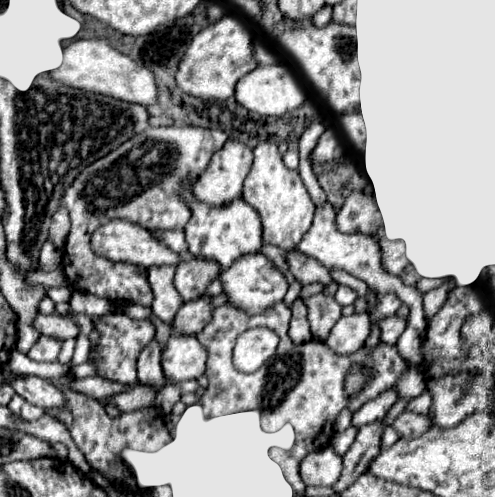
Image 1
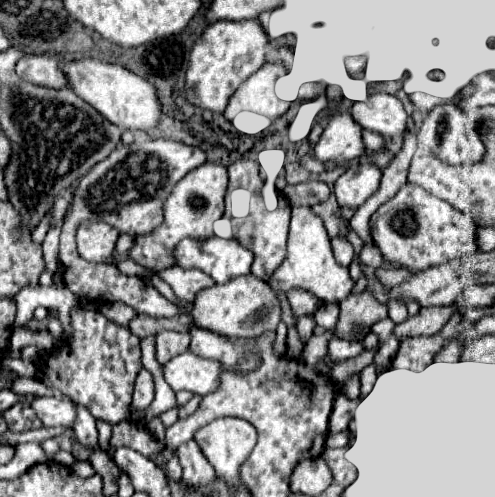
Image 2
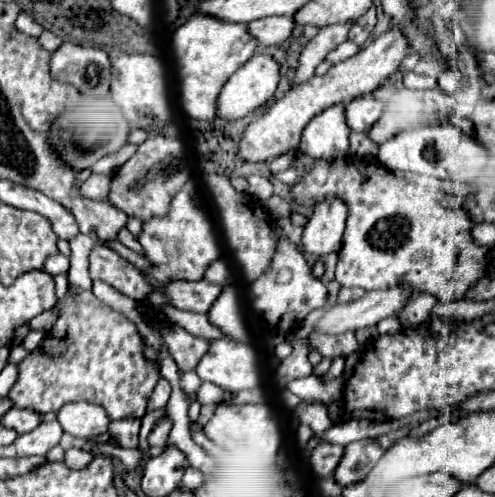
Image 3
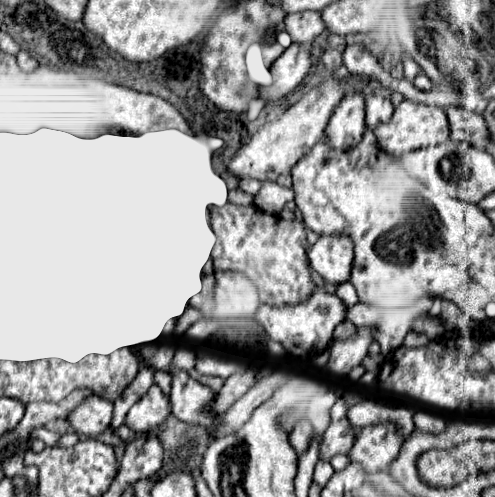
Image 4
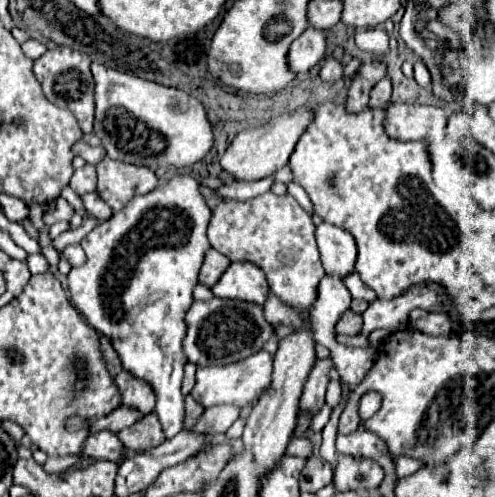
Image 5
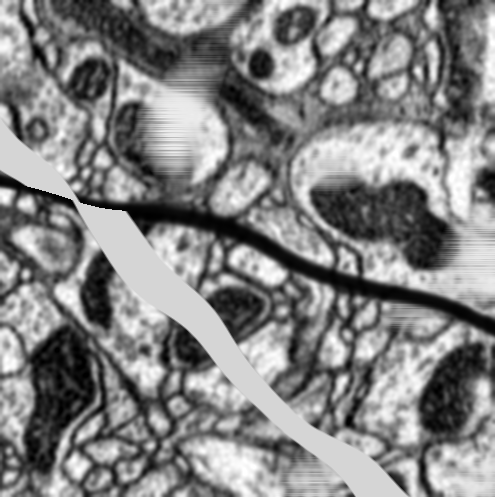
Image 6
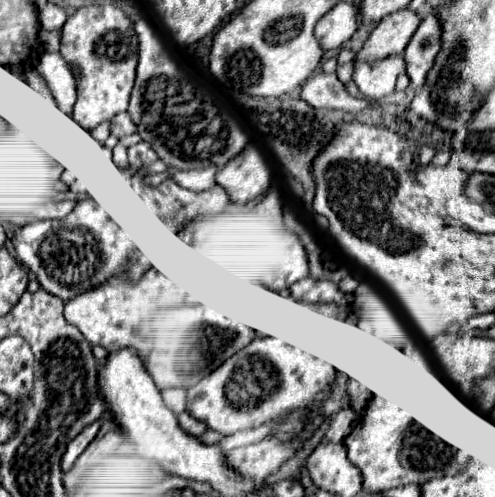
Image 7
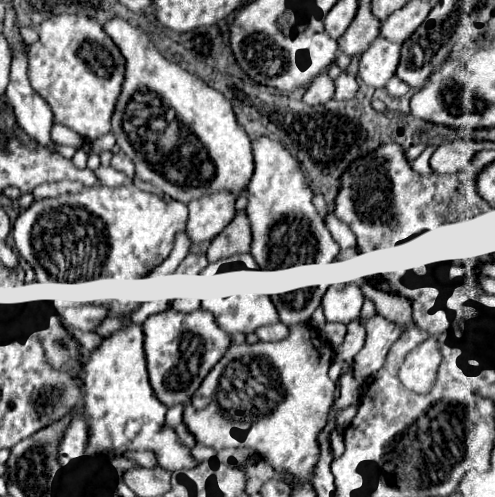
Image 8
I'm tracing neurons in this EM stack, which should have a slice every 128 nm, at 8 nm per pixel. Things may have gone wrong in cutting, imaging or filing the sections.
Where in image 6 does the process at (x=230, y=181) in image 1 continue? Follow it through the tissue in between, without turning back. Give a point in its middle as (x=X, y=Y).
(x=158, y=242)

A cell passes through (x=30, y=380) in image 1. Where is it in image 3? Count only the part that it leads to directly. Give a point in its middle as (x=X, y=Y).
(x=84, y=421)

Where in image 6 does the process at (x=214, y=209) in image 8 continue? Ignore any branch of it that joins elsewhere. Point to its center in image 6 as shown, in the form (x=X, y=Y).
(x=238, y=189)

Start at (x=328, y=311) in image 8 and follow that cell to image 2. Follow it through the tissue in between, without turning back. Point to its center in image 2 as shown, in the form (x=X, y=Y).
(x=356, y=185)

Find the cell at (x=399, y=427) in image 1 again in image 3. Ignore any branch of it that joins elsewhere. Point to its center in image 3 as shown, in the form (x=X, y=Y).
(x=323, y=458)

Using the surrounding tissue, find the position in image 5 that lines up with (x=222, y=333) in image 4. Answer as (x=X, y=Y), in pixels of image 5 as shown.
(x=229, y=307)

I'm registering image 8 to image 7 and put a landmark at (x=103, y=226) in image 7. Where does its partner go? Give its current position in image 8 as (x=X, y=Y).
(x=97, y=213)

